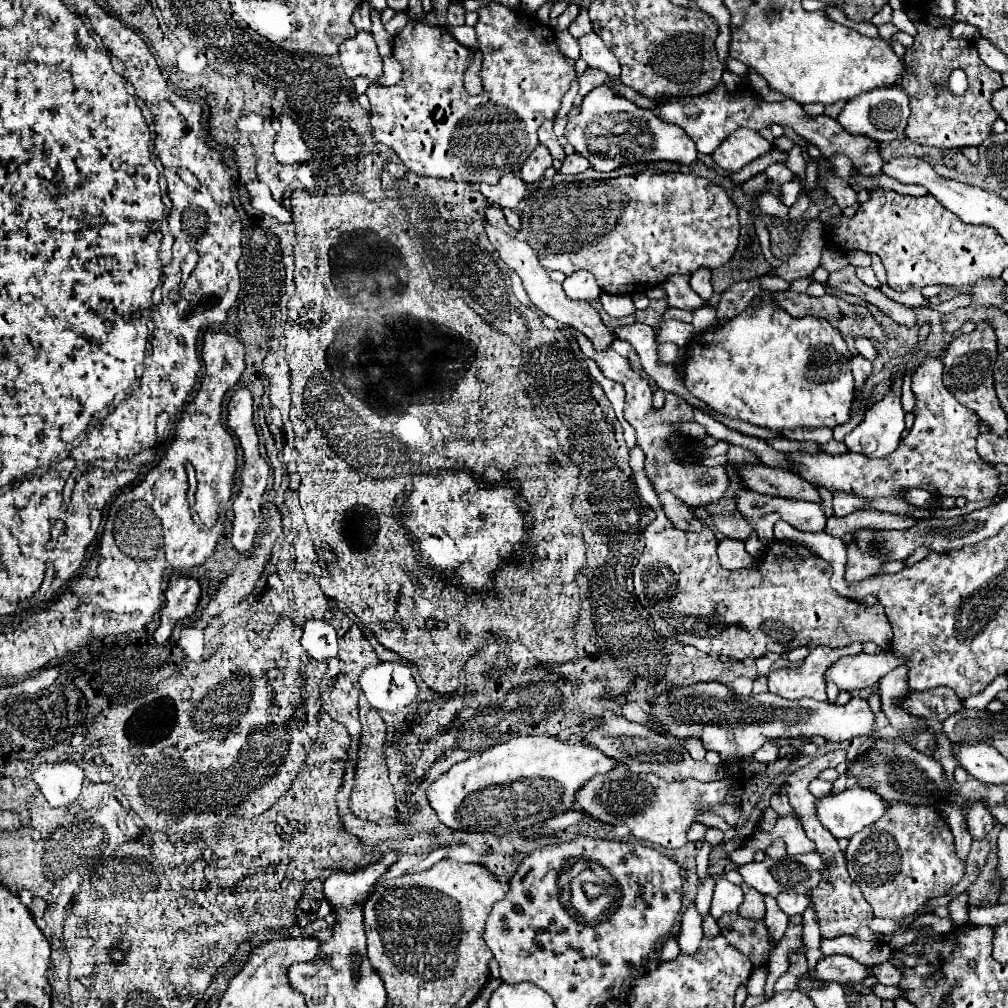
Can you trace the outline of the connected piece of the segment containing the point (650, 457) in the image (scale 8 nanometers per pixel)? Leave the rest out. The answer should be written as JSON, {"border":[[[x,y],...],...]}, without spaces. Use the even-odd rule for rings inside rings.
{"border":[[[604,350],[604,352],[592,352],[590,358],[600,366],[602,374],[610,380],[620,382],[626,388],[626,406],[624,406],[624,418],[626,422],[636,430],[636,444],[646,454],[646,476],[650,478],[656,492],[672,492],[680,500],[684,500],[688,506],[704,506],[710,502],[716,502],[722,498],[724,490],[728,488],[728,476],[722,466],[716,468],[704,468],[700,464],[680,464],[680,460],[696,460],[692,442],[682,436],[676,430],[676,422],[692,422],[694,408],[686,404],[680,396],[666,393],[666,406],[662,410],[652,408],[652,390],[650,384],[630,368],[628,358],[620,356],[618,352]]]}

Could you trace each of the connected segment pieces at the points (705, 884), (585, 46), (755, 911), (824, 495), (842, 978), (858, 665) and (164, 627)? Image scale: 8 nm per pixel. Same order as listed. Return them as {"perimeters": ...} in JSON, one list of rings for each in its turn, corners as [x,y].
{"perimeters":[[[[712,877],[699,880],[695,904],[702,917],[710,911],[714,887],[715,880]]],[[[594,32],[582,36],[580,40],[580,48],[582,48],[582,60],[588,62],[590,68],[598,68],[604,70],[612,76],[620,76],[620,64],[618,58],[610,52],[610,48],[602,42],[602,38]]],[[[742,884],[742,890],[744,890],[744,902],[742,906],[738,908],[738,912],[744,916],[744,918],[754,918],[754,920],[762,920],[764,918],[764,896],[750,888],[748,884]]],[[[818,488],[818,492],[820,492],[820,498],[822,498],[823,502],[821,504],[822,511],[826,518],[829,518],[834,515],[834,509],[832,504],[833,496],[832,494],[830,494],[830,492],[828,492],[828,490],[826,490],[826,488]]],[[[826,956],[824,960],[818,962],[816,966],[816,976],[828,982],[860,982],[868,976],[866,966],[856,962],[850,956]]],[[[876,652],[876,654],[858,654],[844,656],[836,664],[826,670],[826,678],[832,680],[840,690],[856,690],[878,684],[878,680],[890,670],[906,664],[906,658],[900,658],[892,652]]],[[[170,576],[166,588],[166,606],[160,612],[160,626],[154,640],[160,646],[170,646],[170,636],[178,620],[194,614],[200,600],[200,584],[190,576]]]]}

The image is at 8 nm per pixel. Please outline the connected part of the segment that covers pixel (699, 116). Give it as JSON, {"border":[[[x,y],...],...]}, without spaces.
{"border":[[[720,82],[718,86],[714,86],[712,90],[700,94],[700,96],[684,96],[684,98],[668,98],[668,100],[658,98],[654,102],[658,108],[656,116],[664,122],[680,126],[692,138],[692,142],[696,144],[700,154],[712,154],[712,150],[716,150],[716,146],[720,146],[720,142],[738,128],[762,130],[772,124],[780,124],[784,128],[792,128],[798,136],[802,136],[802,138],[810,140],[814,146],[818,146],[822,156],[830,158],[832,154],[844,154],[852,160],[858,174],[880,176],[882,158],[880,158],[880,152],[874,150],[874,142],[870,138],[848,134],[834,118],[828,118],[824,114],[808,116],[798,102],[792,102],[788,98],[782,102],[766,102],[760,96],[756,96],[750,86],[740,84],[736,90],[728,92],[726,84]]]}

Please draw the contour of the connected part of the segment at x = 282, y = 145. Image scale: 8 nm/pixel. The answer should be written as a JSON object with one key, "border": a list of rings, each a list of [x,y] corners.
{"border":[[[290,116],[278,118],[280,128],[276,132],[274,140],[274,156],[280,164],[304,164],[308,158],[312,158],[310,148],[300,136],[300,128]]]}

